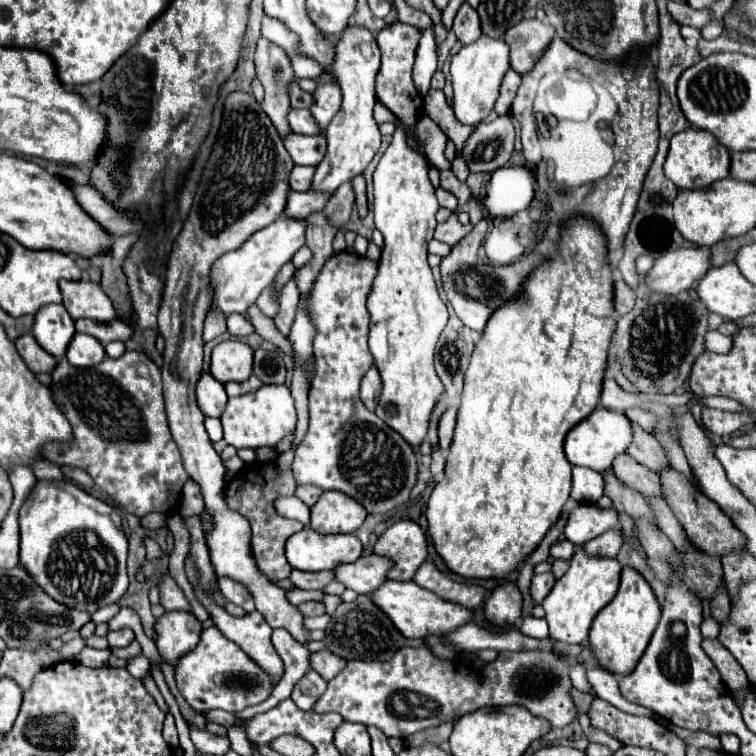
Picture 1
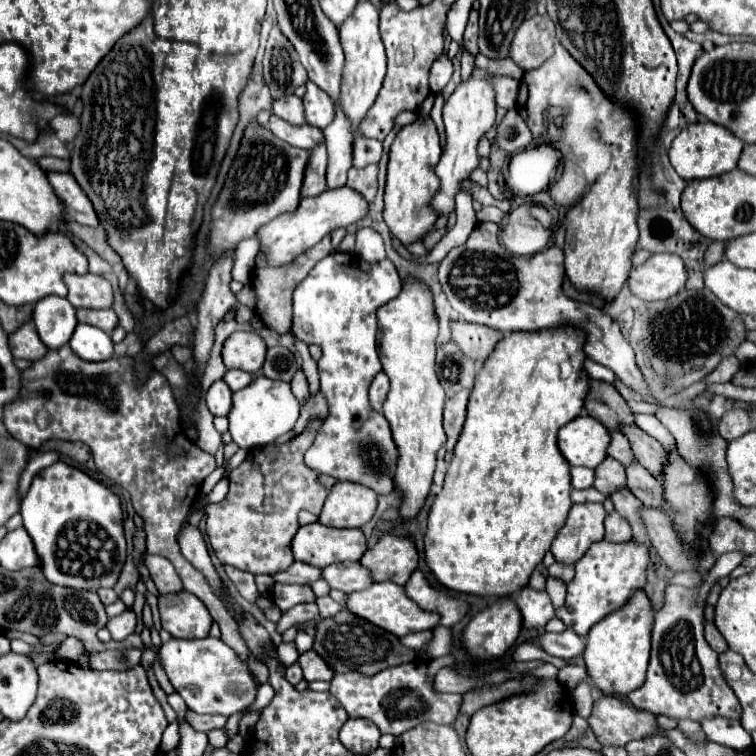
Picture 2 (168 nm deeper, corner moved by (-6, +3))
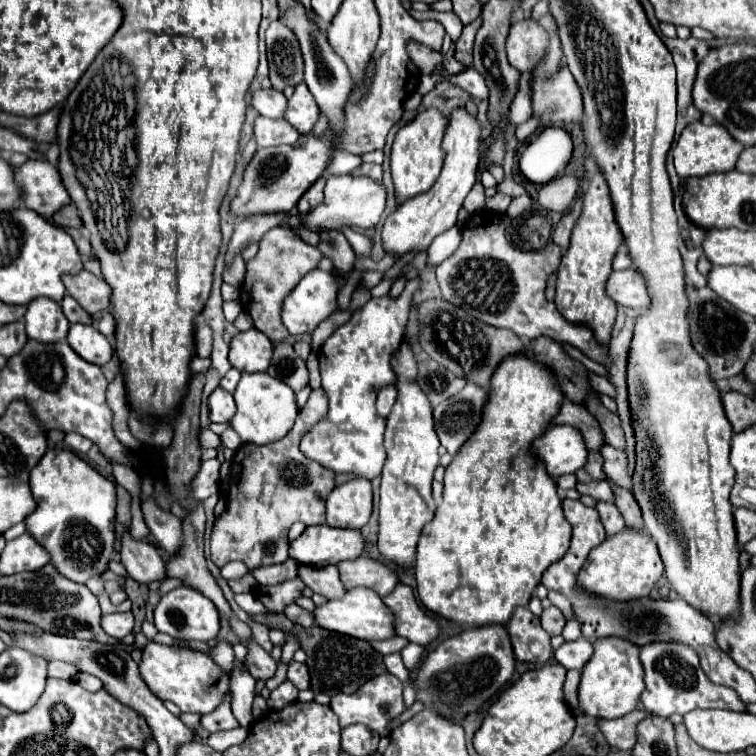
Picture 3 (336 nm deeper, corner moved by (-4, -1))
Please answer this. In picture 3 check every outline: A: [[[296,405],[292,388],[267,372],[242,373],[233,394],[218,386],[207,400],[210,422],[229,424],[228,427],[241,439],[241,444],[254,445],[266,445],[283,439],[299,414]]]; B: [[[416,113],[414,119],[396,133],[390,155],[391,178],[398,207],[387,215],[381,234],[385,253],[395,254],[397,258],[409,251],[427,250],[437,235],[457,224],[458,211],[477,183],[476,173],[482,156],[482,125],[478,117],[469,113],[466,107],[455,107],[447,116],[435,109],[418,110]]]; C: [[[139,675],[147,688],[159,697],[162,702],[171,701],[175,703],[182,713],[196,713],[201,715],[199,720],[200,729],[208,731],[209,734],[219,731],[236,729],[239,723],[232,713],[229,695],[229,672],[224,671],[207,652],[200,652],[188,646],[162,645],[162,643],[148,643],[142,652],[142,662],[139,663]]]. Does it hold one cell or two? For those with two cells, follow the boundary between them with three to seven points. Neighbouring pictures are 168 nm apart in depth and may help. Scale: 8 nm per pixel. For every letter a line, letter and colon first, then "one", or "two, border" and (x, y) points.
A: two, border (233, 394), (235, 410), (228, 421), (229, 423)
B: two, border (447, 116), (440, 144), (444, 156), (438, 176), (428, 190), (408, 198), (398, 206)
C: two, border (228, 693), (214, 710), (201, 715)

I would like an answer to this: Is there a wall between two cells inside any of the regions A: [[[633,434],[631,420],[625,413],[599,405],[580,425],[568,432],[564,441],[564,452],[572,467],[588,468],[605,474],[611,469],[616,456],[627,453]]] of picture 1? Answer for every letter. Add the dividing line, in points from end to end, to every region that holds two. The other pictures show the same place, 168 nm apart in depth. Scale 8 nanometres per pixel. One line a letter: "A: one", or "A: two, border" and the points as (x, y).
A: one

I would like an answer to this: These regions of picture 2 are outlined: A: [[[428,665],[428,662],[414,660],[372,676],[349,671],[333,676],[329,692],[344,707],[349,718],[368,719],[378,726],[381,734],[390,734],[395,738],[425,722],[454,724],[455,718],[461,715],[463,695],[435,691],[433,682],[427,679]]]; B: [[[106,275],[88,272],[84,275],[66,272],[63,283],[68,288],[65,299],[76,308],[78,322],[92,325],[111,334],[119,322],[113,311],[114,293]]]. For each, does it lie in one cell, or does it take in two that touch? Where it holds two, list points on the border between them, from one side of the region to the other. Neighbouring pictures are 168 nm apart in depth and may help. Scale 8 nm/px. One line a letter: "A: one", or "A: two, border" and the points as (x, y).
A: one
B: two, border (111, 308), (78, 307), (76, 309)

